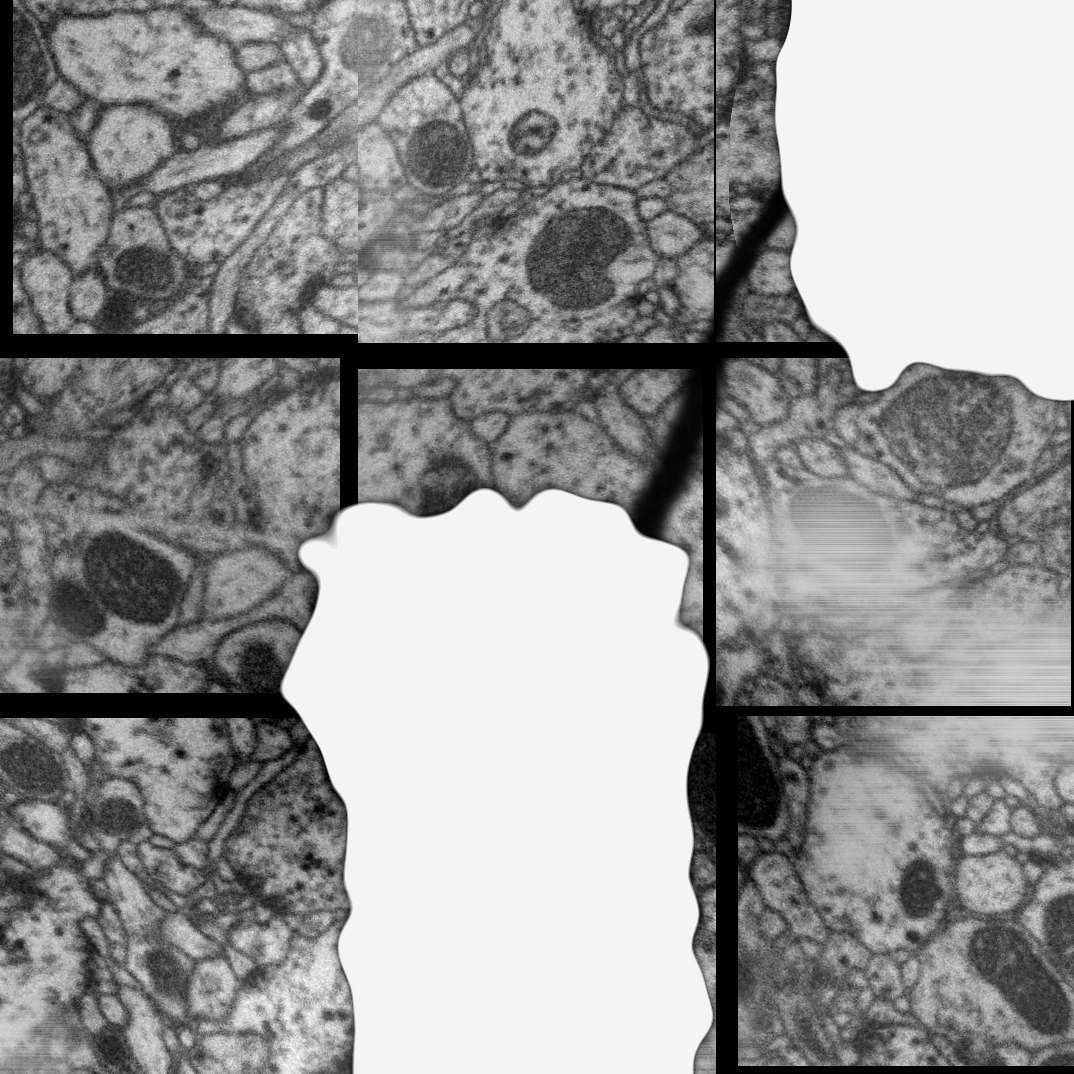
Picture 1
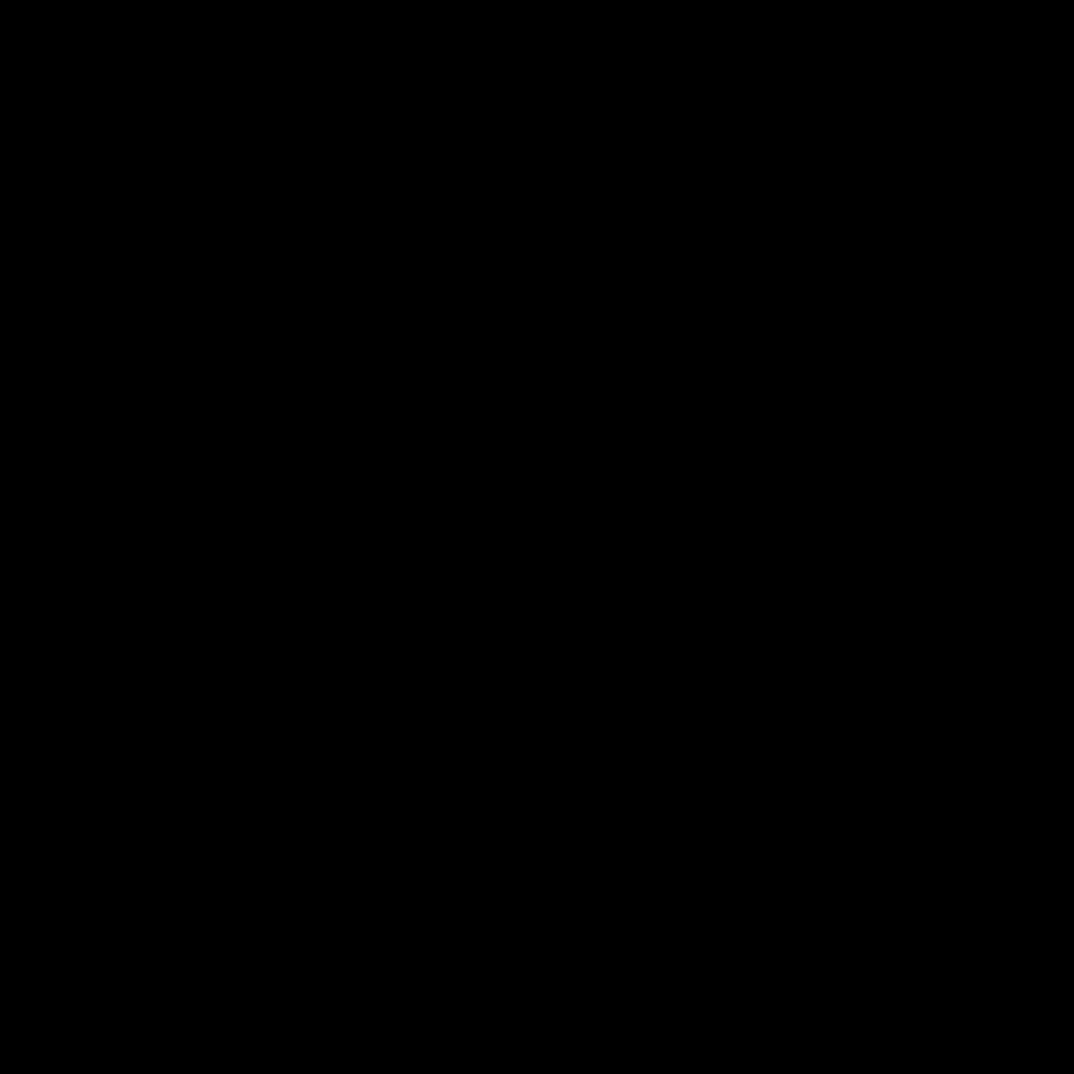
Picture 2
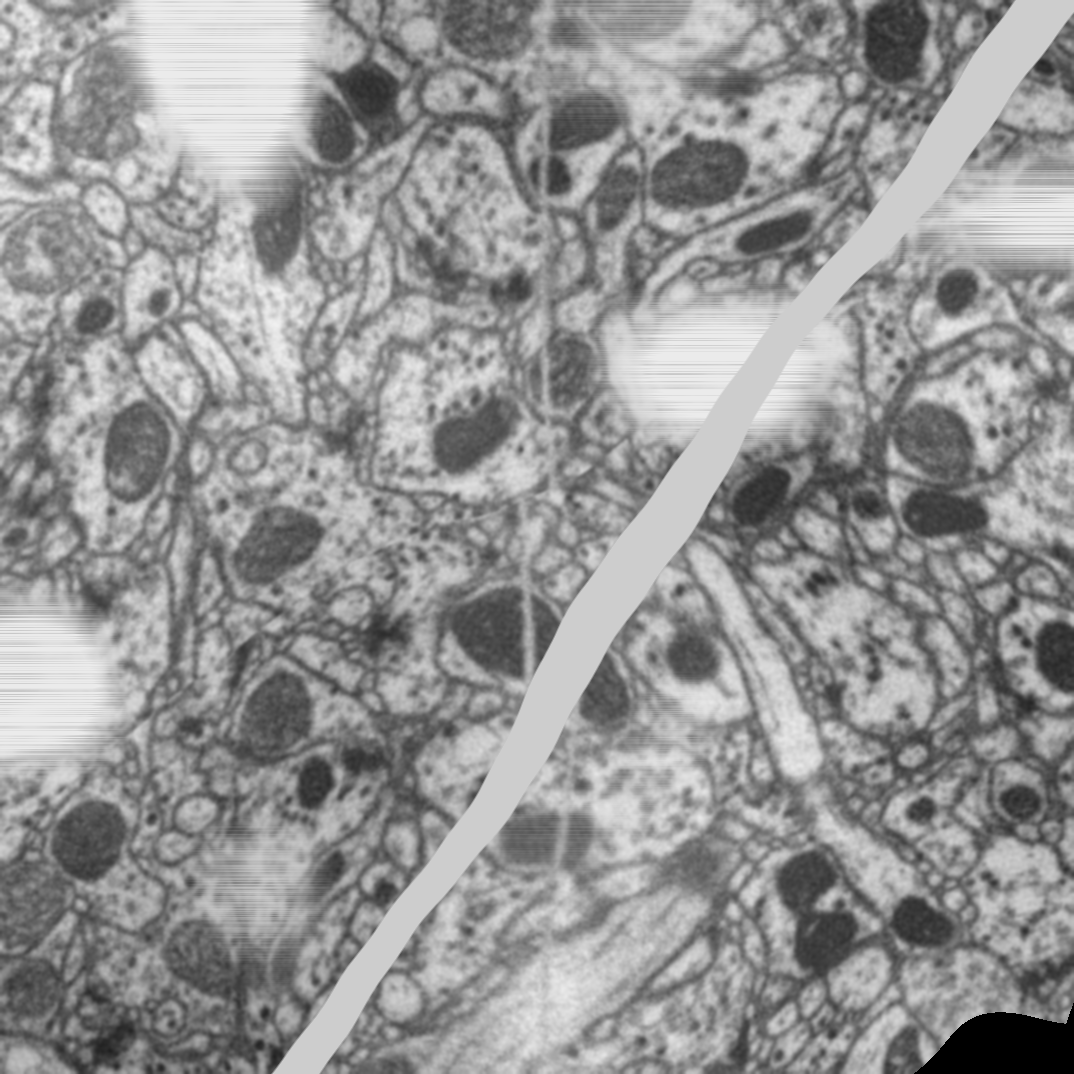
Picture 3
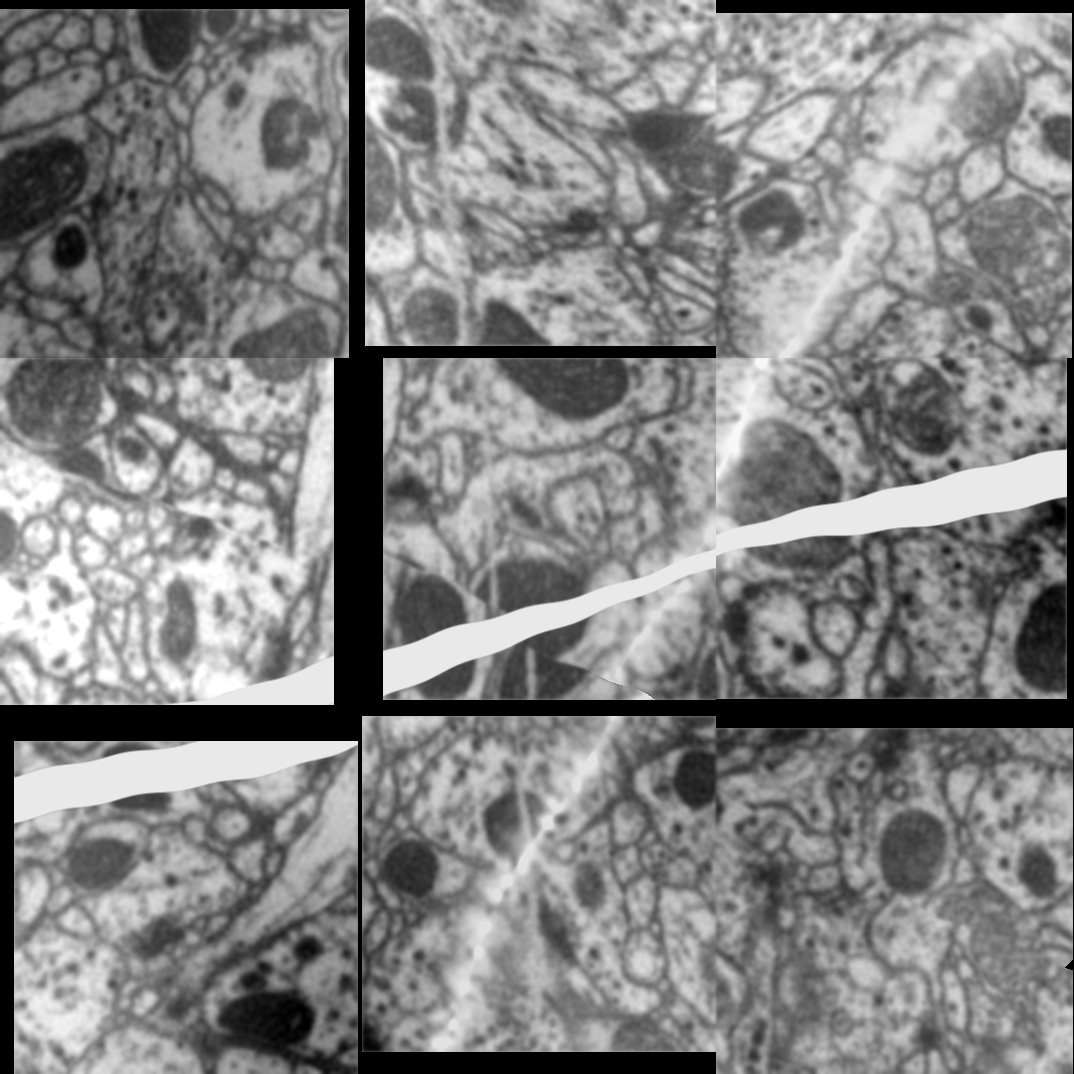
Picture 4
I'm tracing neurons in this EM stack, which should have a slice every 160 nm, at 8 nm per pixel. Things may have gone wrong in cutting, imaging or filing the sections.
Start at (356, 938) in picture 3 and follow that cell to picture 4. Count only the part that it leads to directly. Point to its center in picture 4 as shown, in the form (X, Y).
(642, 896)

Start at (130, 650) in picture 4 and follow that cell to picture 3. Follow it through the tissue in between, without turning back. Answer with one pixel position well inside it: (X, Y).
(951, 655)

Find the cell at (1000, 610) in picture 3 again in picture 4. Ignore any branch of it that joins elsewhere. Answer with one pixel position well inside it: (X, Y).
(90, 552)

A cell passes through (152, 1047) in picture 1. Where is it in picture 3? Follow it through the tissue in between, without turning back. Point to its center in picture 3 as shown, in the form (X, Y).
(1031, 107)

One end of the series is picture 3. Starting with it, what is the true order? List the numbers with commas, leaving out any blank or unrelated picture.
3, 4, 1

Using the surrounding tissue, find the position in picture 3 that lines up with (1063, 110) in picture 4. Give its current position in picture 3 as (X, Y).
(17, 124)

